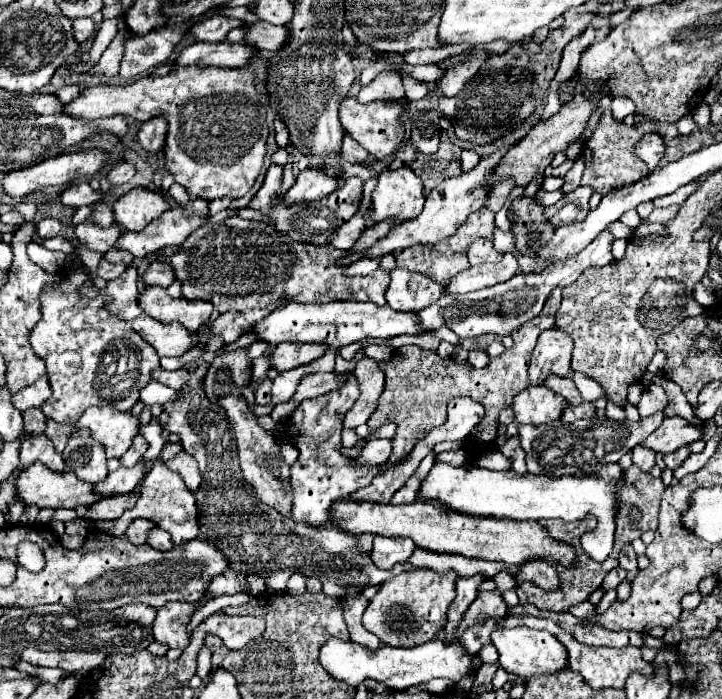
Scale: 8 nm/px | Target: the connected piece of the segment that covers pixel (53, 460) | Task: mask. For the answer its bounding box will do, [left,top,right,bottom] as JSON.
[20,434,64,472]

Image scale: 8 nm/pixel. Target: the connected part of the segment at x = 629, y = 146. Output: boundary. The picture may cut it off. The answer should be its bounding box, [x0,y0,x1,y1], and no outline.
[582,110,656,196]

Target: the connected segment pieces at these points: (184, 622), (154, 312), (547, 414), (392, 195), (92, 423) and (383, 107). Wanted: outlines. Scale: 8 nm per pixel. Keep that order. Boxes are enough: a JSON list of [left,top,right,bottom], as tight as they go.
[[152,602,200,650],[138,288,212,332],[512,386,568,426],[372,168,424,222],[74,406,140,458],[339,98,404,160]]

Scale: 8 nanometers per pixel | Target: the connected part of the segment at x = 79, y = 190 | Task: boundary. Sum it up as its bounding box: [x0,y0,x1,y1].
[60,182,104,208]

